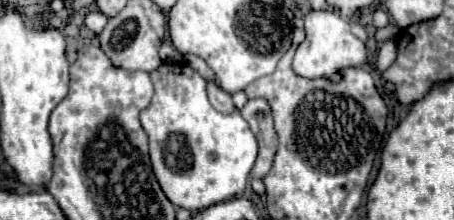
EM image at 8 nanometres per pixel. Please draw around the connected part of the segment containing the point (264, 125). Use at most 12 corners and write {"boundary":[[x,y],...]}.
{"boundary":[[249,99],[239,111],[259,143],[251,179],[271,169],[277,151],[271,107]]}

